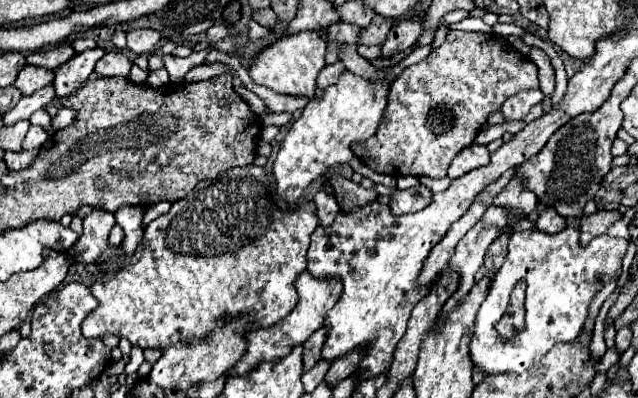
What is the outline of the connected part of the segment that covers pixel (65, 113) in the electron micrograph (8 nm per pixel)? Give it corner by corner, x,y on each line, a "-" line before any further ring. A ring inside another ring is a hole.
59,107
59,111
57,111
57,115
51,119
53,121
53,129
55,131
59,131
59,129
63,129
63,127
67,127
71,121
75,119
75,111
73,109
67,109
67,107

